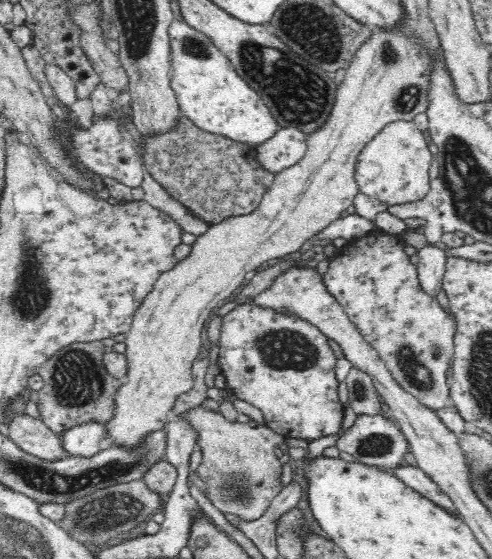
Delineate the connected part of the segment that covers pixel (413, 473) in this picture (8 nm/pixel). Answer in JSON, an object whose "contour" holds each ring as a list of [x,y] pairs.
{"contour":[[[403,463],[401,466],[391,469],[390,472],[395,474],[405,485],[418,491],[423,497],[429,498],[437,505],[443,506],[443,508],[455,514],[455,516],[459,516],[454,511],[450,499],[438,488],[438,485],[430,477],[426,476],[426,473],[421,468]]]}

